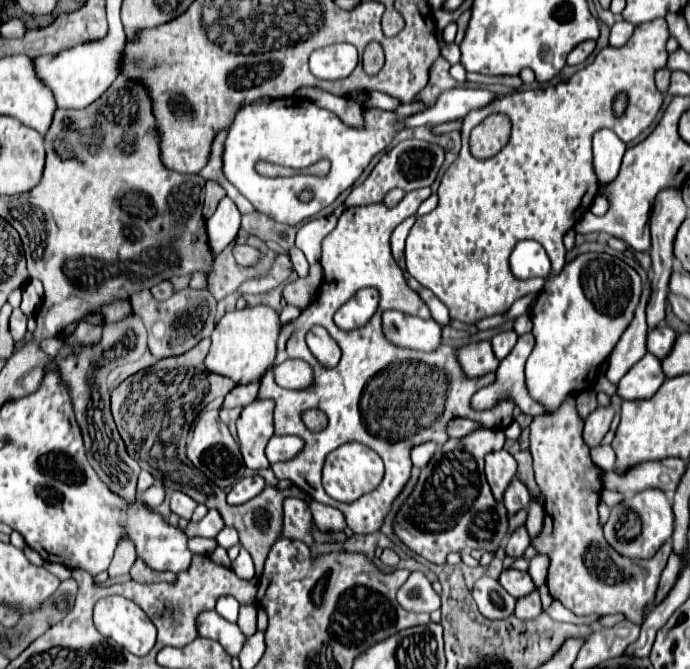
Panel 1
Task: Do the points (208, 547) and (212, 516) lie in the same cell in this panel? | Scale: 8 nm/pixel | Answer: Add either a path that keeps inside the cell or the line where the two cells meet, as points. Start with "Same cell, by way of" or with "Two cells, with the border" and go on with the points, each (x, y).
Two cells, with the border (188, 540), (197, 537), (216, 539)

